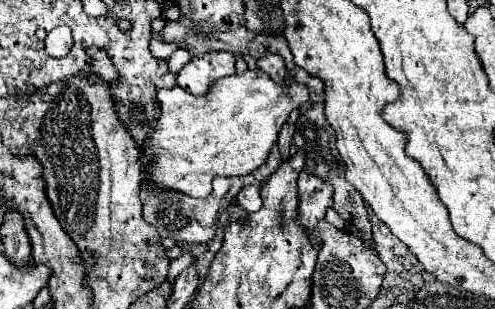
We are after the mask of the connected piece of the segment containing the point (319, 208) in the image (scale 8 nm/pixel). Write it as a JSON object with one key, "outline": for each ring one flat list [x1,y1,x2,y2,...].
{"outline":[[306,172,300,174,298,178,298,188,300,188,300,222,306,230,314,230,316,224,326,216,326,210,332,208,332,184,318,176,310,176]]}

